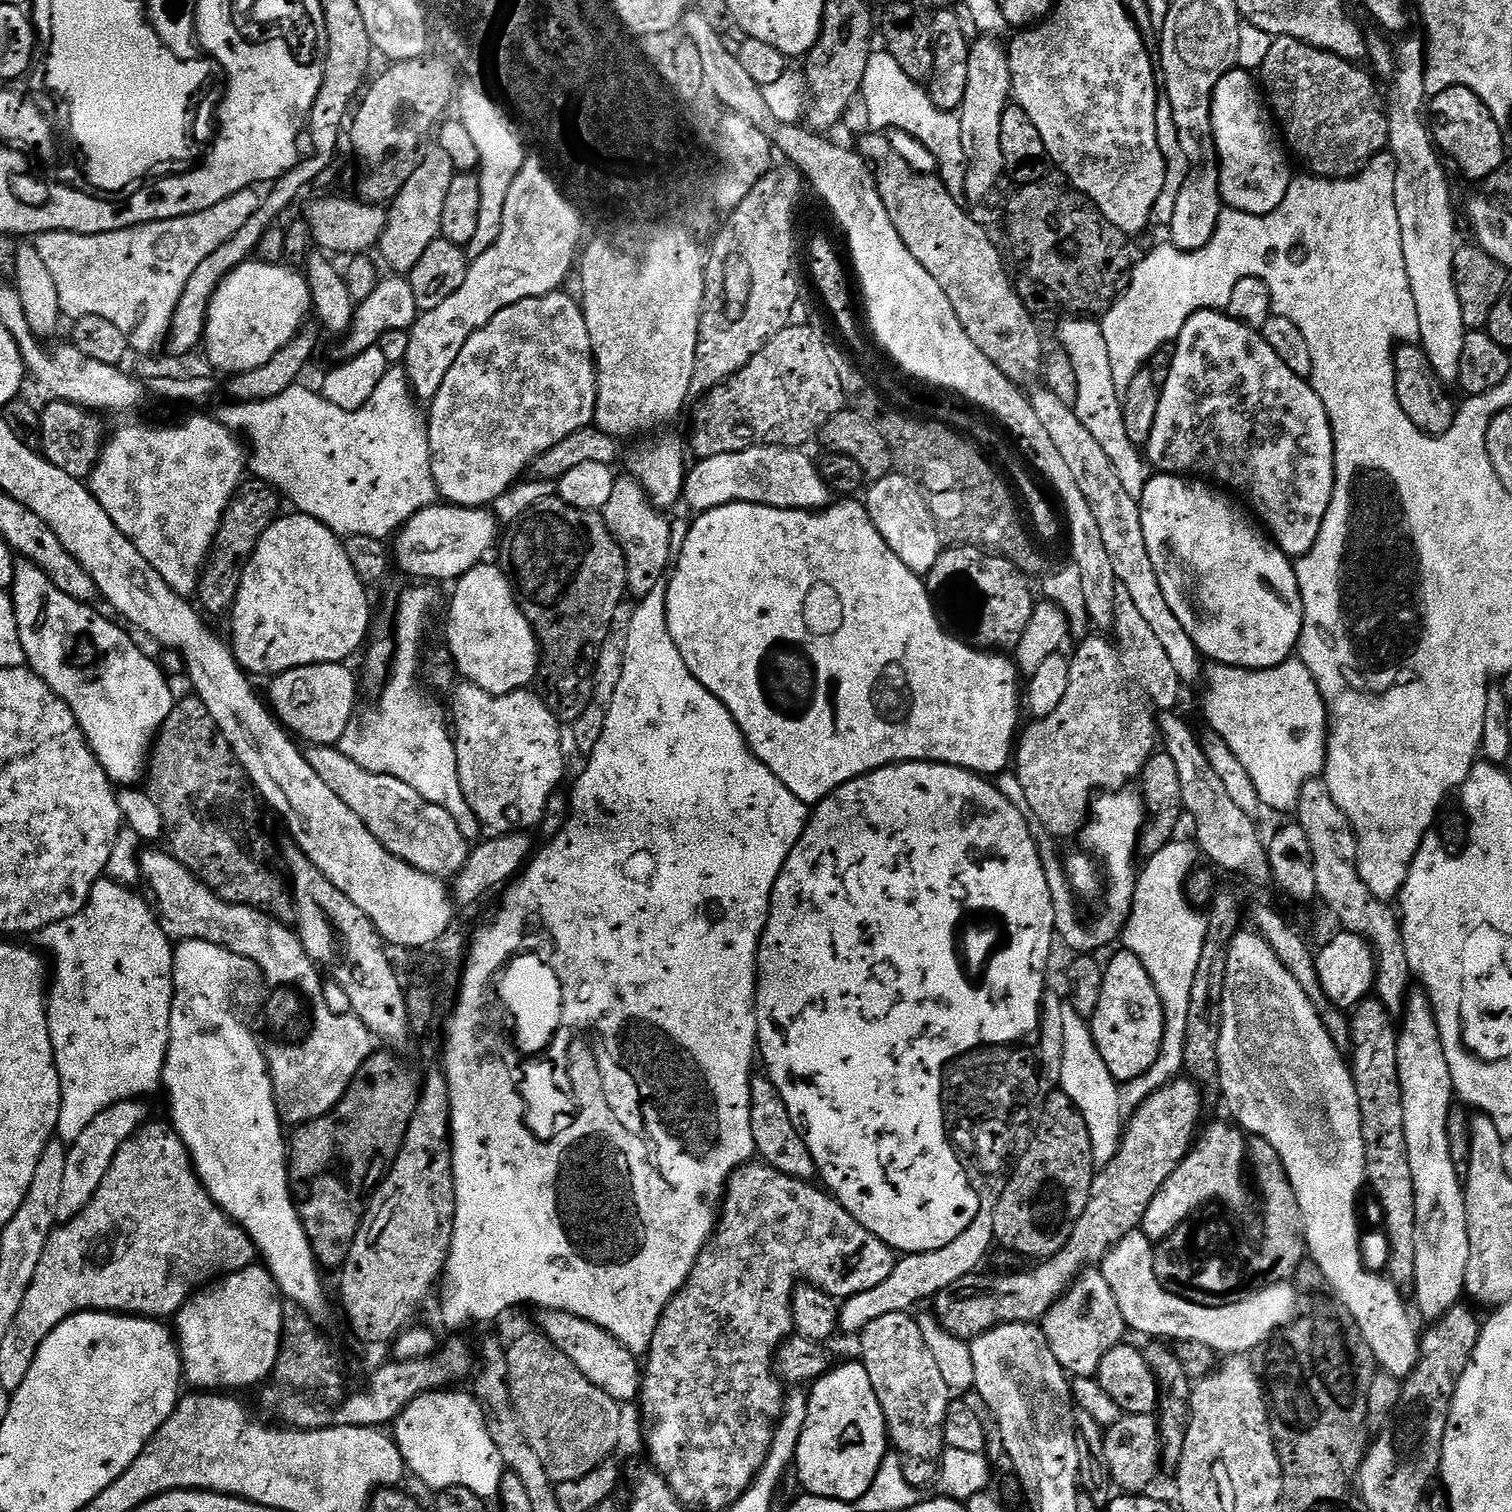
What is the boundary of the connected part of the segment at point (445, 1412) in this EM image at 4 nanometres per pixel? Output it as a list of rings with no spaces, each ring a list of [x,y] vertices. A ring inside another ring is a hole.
[[[441,1390],[423,1392],[394,1421],[394,1439],[400,1447],[407,1471],[428,1488],[465,1488],[474,1490],[486,1502],[500,1495],[500,1483],[506,1471],[504,1459],[490,1438],[490,1430],[475,1395]]]

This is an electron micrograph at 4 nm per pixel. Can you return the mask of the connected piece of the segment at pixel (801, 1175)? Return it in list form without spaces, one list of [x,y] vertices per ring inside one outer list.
[[[764,1074],[752,1077],[750,1128],[754,1130],[756,1150],[763,1163],[778,1169],[782,1174],[794,1177],[795,1180],[811,1181],[817,1175],[816,1163],[804,1141],[804,1132],[790,1118],[790,1110],[786,1110],[786,1102],[782,1102],[782,1094],[778,1094],[774,1082]]]

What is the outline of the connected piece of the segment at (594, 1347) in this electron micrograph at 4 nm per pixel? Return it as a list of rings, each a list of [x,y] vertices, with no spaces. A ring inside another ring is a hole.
[[[543,1309],[537,1314],[539,1331],[548,1340],[554,1342],[554,1346],[558,1346],[578,1366],[583,1376],[590,1379],[590,1382],[620,1404],[626,1404],[639,1397],[642,1390],[642,1368],[641,1365],[639,1368],[637,1362],[639,1359],[618,1339],[596,1324],[580,1319],[576,1315],[570,1315],[566,1311]]]

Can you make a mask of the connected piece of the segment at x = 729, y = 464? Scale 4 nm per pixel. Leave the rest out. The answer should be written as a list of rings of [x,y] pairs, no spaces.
[[[761,446],[734,454],[718,454],[714,458],[697,459],[684,477],[683,503],[693,508],[693,513],[709,512],[727,504],[765,504],[771,508],[798,508],[801,512],[823,510],[833,503],[834,493],[821,474],[817,461],[799,448],[770,448]]]

